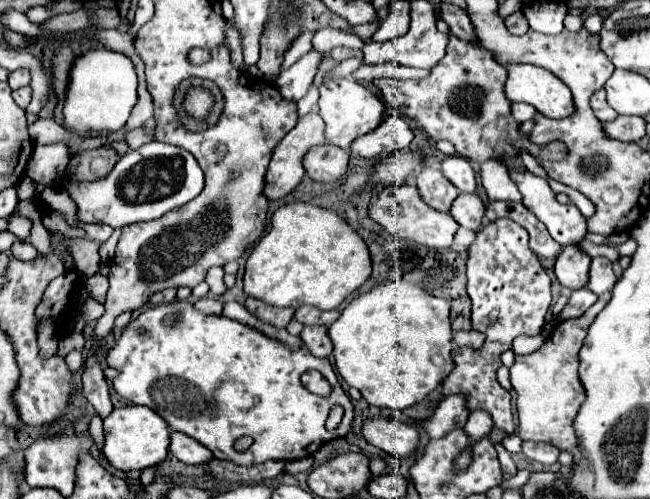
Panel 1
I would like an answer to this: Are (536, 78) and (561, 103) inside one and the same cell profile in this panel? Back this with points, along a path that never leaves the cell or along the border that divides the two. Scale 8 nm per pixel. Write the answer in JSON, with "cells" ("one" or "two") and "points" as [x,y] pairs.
{"cells":"one","points":[[549,97],[560,97]]}

